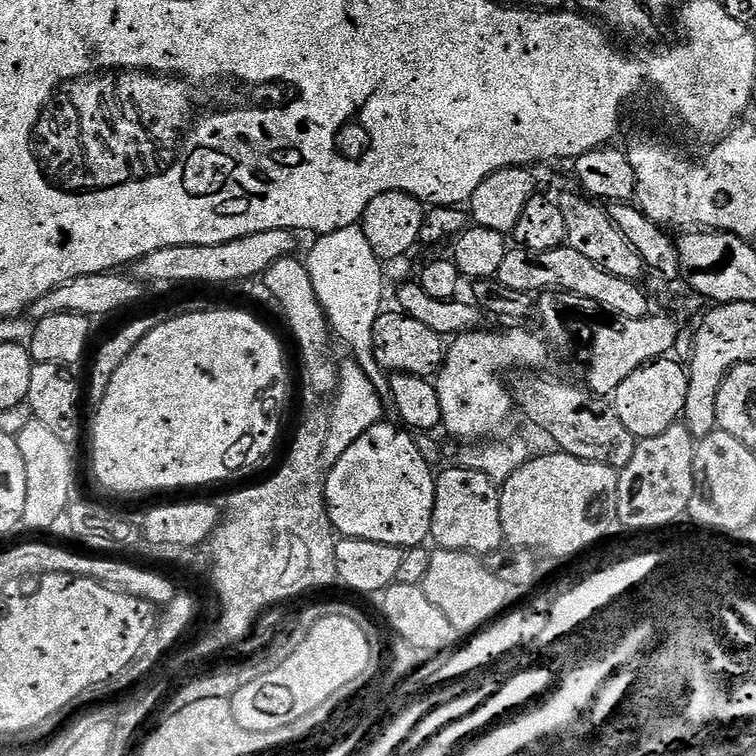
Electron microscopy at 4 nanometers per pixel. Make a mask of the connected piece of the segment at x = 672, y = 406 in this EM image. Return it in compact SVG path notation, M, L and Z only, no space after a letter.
M661 358L644 364L622 386L618 386L610 397L610 403L618 418L622 418L622 426L634 434L637 441L646 438L658 438L672 424L677 423L684 415L686 406L686 390L688 389L688 369L683 363Z

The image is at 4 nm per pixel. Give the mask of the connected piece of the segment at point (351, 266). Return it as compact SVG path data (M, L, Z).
M353 226L323 233L320 240L306 255L310 282L314 282L314 294L318 294L318 302L324 307L328 316L328 327L349 348L351 355L359 364L372 366L376 364L376 351L372 348L374 342L374 322L382 314L380 303L384 300L384 272L382 261L374 254L370 242L366 242L363 227Z

